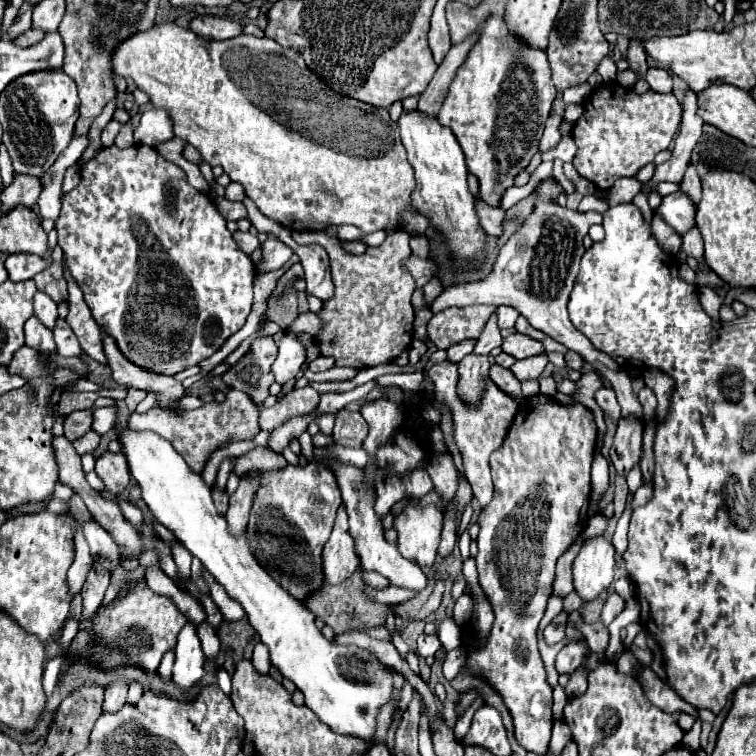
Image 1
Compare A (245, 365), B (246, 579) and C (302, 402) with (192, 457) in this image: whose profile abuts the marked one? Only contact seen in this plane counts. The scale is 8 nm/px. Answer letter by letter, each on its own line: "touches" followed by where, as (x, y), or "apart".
A: touches (248, 395)
B: touches (171, 446)
C: touches (258, 419)

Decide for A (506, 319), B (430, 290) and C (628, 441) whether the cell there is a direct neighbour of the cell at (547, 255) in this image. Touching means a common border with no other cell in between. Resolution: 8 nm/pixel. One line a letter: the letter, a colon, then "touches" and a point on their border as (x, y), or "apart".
A: touches (510, 306)
B: touches (435, 298)
C: touches (633, 418)

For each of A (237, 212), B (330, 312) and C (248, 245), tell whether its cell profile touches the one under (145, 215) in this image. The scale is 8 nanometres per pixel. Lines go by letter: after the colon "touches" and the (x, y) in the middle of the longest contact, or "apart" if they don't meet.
A: touches (218, 210)
B: apart
C: touches (239, 246)

